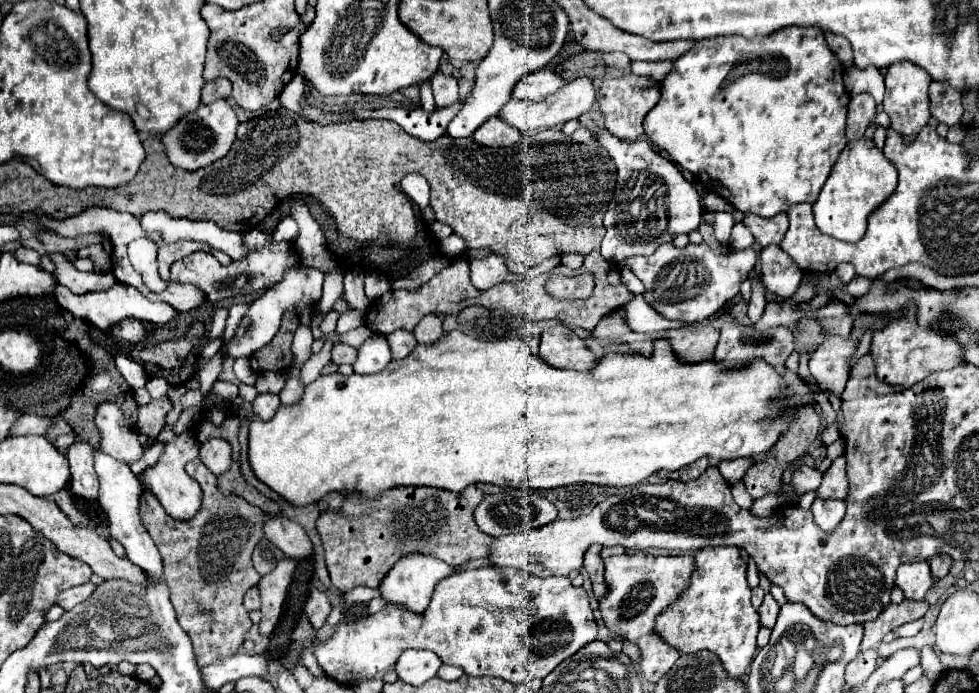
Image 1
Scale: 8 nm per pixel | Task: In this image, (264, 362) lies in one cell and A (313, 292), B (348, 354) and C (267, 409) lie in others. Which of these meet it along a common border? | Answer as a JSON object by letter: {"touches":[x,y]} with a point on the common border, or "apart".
{"A":{"touches":[266,343]},"B":"apart","C":"apart"}

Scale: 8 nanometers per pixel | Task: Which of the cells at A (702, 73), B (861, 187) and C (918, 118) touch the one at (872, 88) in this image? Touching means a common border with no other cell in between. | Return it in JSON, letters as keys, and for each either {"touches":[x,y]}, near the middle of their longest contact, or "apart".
{"A":{"touches":[844,83]},"B":"apart","C":{"touches":[884,89]}}

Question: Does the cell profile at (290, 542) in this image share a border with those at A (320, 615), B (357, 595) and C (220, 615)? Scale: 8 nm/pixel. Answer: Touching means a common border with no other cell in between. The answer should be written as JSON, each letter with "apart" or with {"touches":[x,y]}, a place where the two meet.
{"A":"apart","B":"apart","C":{"touches":[263,528]}}

